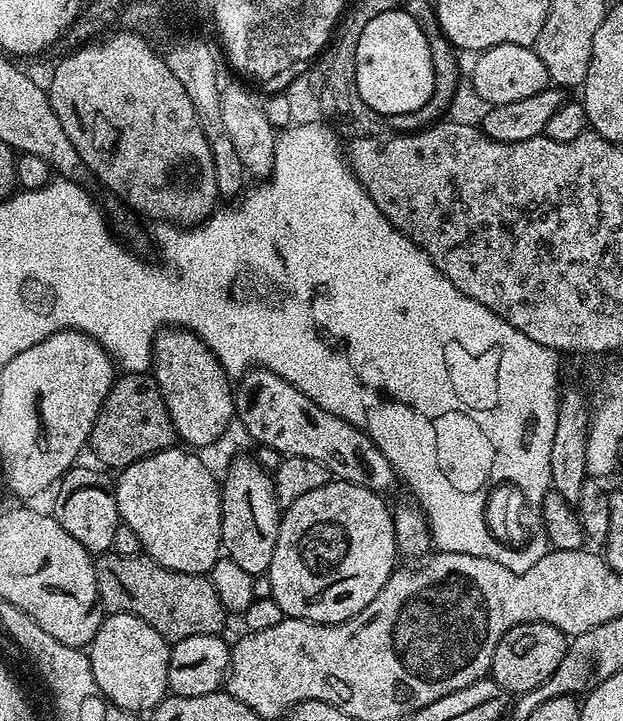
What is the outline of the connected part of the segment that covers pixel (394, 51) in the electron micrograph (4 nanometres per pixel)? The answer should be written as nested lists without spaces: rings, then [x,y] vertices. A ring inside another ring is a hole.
[[[390,12],[378,14],[376,18],[367,22],[358,41],[356,62],[357,92],[362,96],[371,110],[385,118],[396,114],[406,114],[407,111],[420,112],[426,102],[433,99],[438,79],[435,76],[434,62],[427,46],[426,35],[418,28],[414,18],[404,12]]]

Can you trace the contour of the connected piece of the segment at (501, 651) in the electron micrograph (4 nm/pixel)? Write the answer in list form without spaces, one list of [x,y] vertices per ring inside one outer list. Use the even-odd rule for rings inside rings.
[[[540,620],[514,626],[500,639],[494,650],[491,679],[509,694],[534,690],[534,686],[542,686],[542,682],[546,682],[546,678],[550,678],[550,674],[558,670],[558,662],[562,662],[567,648],[565,633]]]

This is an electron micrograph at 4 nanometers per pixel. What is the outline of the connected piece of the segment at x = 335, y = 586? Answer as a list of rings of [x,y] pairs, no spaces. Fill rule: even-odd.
[[[332,478],[318,486],[318,490],[302,494],[298,502],[283,509],[278,542],[274,546],[274,558],[270,558],[267,575],[273,587],[271,599],[278,602],[285,617],[313,620],[316,624],[341,624],[374,602],[378,590],[386,586],[398,564],[393,509],[390,504],[388,508],[384,499],[381,493],[372,492],[360,484]]]

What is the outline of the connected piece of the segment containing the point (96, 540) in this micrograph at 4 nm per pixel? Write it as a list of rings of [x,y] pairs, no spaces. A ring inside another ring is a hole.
[[[73,466],[60,477],[58,487],[55,489],[56,497],[52,500],[50,514],[88,552],[103,554],[111,549],[114,542],[114,530],[122,522],[120,511],[116,505],[116,494],[111,479],[103,476],[103,471],[95,472],[92,468]],[[60,488],[60,489],[59,489]]]

